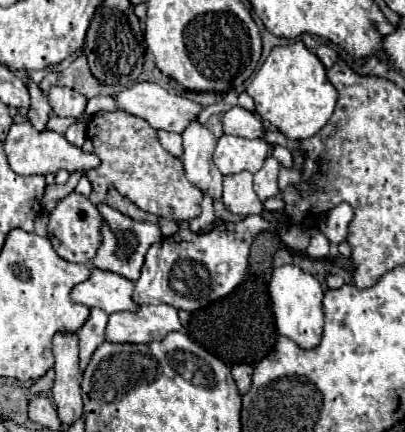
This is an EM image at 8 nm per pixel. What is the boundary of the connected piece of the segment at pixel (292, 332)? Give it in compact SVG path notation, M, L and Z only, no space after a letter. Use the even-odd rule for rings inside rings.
M281 266L273 270L269 294L271 294L271 304L273 304L273 314L279 334L291 338L303 350L313 350L313 346L319 346L325 326L325 312L321 306L321 298L325 296L325 292L319 280L311 274L305 274L297 266Z

